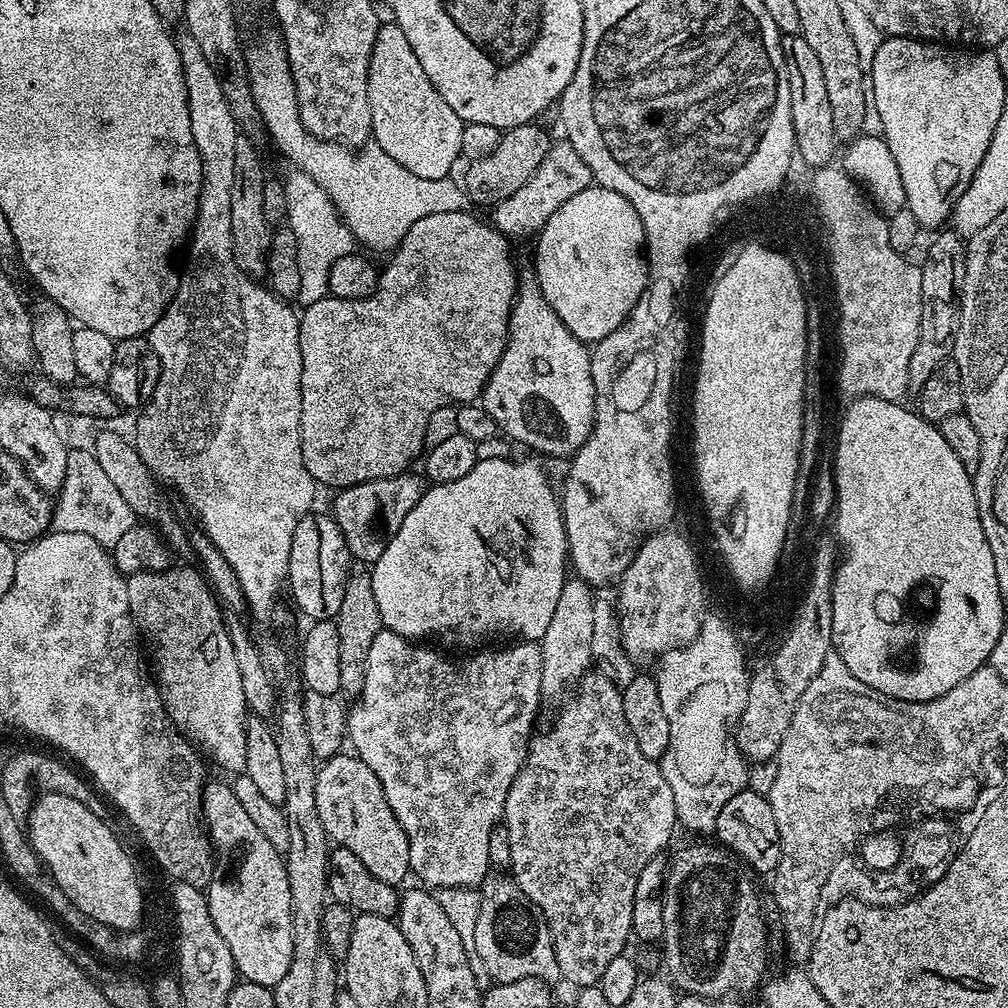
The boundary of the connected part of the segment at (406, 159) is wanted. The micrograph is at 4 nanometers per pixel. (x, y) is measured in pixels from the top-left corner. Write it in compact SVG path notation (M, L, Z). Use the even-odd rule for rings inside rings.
M394 22L381 23L378 34L374 38L374 48L370 54L368 66L368 97L370 98L370 122L372 123L371 139L379 148L386 150L398 166L406 166L410 174L418 174L418 178L449 179L453 175L452 167L461 159L462 130L464 121L446 106L442 94L434 90L430 78L426 78L426 70L422 70L422 62L414 50L410 50L410 42L406 42L406 34Z

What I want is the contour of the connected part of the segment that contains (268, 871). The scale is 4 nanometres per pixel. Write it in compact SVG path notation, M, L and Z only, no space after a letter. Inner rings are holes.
M216 780L205 783L204 795L202 797L202 819L206 825L208 839L212 845L215 864L212 870L212 879L206 885L206 895L208 897L208 909L210 910L210 918L214 918L214 926L218 929L218 934L222 934L226 946L230 946L230 954L236 963L236 971L245 980L251 983L257 983L259 986L276 988L278 982L282 982L286 970L290 970L290 958L294 958L294 930L292 929L292 919L290 918L290 878L286 874L286 866L284 865L284 857L278 850L274 850L274 846L270 846L270 841L258 831L258 826L254 826L253 820L246 815L246 809L243 808L242 802L238 802L238 798L234 798L234 790L231 783Z

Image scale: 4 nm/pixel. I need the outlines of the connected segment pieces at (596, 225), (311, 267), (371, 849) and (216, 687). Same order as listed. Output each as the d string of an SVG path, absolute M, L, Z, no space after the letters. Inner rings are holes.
M593 186L574 194L550 214L534 243L534 267L542 294L574 338L585 342L606 338L622 326L648 289L642 218L614 190Z
M292 166L289 169L289 172L282 176L288 207L286 224L291 228L294 238L298 238L298 271L302 273L302 286L298 286L295 303L307 306L325 295L330 266L334 266L338 258L353 252L357 243L336 212L334 202L330 202L326 190L322 190L310 178L310 174L306 174L301 168Z
M355 754L331 756L319 765L314 786L314 800L318 802L318 818L322 818L322 826L326 830L329 841L333 845L350 850L374 878L382 878L382 882L400 886L404 879L410 876L410 842L398 822L394 812L386 802L386 796L378 778L374 778L374 770L366 766Z
M170 566L165 572L136 572L127 577L130 614L139 635L146 644L148 639L152 647L151 663L160 697L176 729L187 736L211 763L213 760L218 767L225 768L231 774L240 774L246 766L246 730L250 715L246 694L242 694L242 678L238 674L238 661L234 658L228 628L224 625L222 605L207 579L193 568Z

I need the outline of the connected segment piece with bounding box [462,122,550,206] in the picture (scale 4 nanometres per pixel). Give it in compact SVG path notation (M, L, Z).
M539 123L519 124L507 129L498 142L498 150L494 154L486 154L486 158L478 158L467 165L468 173L462 179L462 187L468 194L469 201L475 204L495 206L514 194L514 190L522 190L530 178L542 166L542 158L546 158L550 147L548 132L539 128Z

